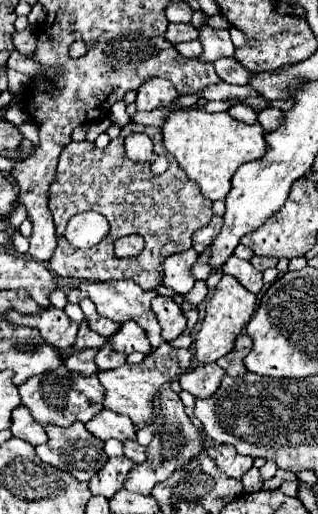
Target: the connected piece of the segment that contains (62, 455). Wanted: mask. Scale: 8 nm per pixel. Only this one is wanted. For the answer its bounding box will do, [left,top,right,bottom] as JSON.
[37,423,109,481]

